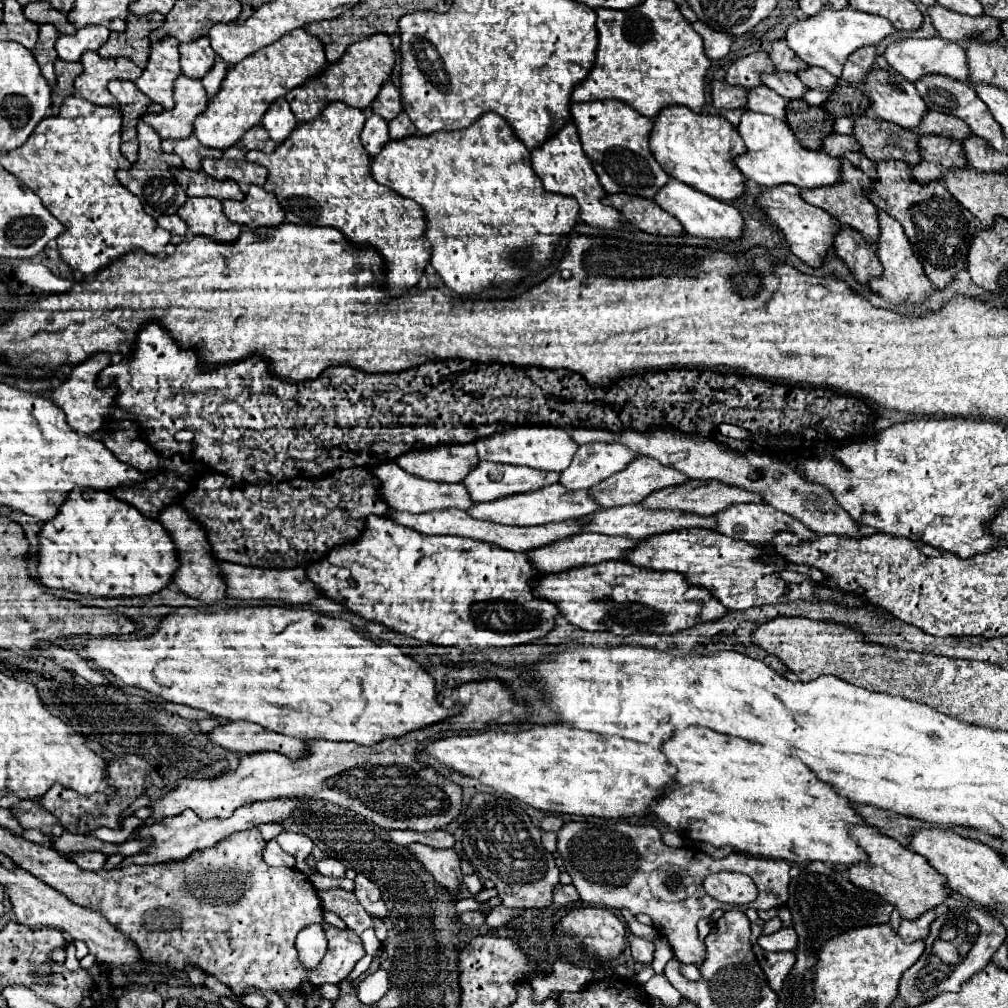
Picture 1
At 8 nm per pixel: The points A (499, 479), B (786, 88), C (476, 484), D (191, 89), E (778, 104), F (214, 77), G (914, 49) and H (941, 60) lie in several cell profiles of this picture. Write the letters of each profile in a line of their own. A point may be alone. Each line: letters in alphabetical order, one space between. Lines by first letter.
A C
B
D
E
F
G H

